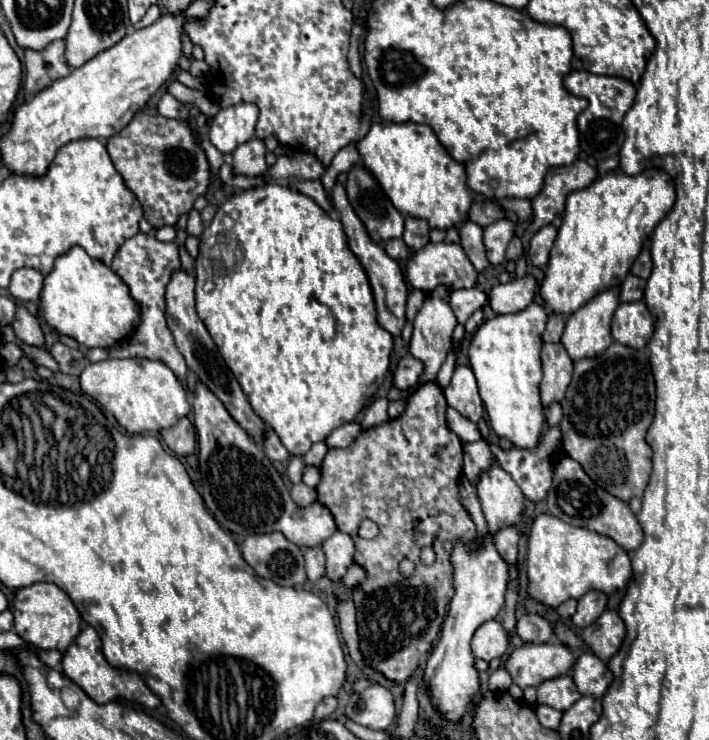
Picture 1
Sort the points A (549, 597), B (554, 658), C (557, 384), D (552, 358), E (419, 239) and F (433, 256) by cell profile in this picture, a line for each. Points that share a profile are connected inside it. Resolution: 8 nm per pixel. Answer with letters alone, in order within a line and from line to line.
A
B
C D
E
F

